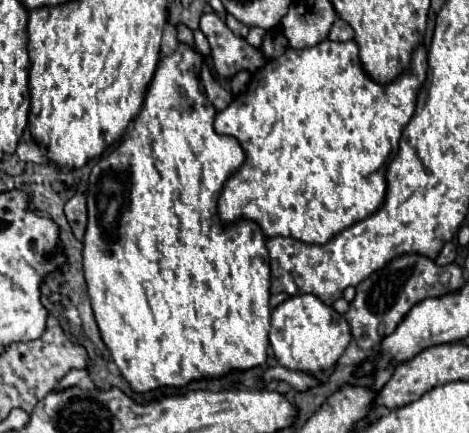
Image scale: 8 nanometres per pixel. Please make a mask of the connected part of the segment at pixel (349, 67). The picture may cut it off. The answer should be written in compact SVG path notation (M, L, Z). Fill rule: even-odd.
M321 41L319 45L315 47L309 47L309 49L287 49L281 57L277 59L271 59L263 69L259 69L257 73L253 73L249 85L247 85L247 91L239 93L231 105L227 105L227 109L219 111L217 113L217 119L215 119L215 127L217 127L217 133L219 135L229 135L229 137L235 137L239 143L241 143L241 149L245 151L245 161L243 165L227 179L223 191L221 191L221 197L219 197L219 219L223 225L233 225L241 219L249 219L253 223L257 223L263 231L265 237L293 237L293 239L299 239L303 243L315 243L315 245L323 245L325 241L331 241L337 233L341 233L343 229L347 229L349 225L355 225L357 221L363 221L365 217L369 217L371 213L375 213L383 199L385 199L385 173L387 173L387 165L389 161L395 157L397 153L397 145L399 145L399 139L401 139L401 133L405 129L405 125L411 121L413 117L413 111L415 111L415 99L417 99L417 93L421 89L421 83L425 81L425 73L427 73L427 51L423 45L419 45L413 53L413 59L411 59L411 65L409 65L409 71L405 71L403 75L399 75L391 85L379 85L375 81L371 81L361 63L359 63L359 49L357 49L357 43L355 41L347 41L347 43L335 43L335 41Z

